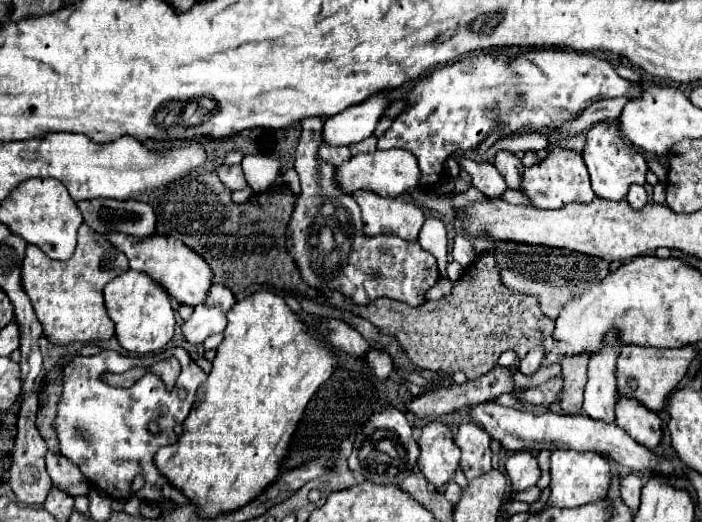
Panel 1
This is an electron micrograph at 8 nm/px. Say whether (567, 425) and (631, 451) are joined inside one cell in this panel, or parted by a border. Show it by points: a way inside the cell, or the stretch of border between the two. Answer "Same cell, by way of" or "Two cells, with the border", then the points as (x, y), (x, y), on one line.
Same cell, by way of (631, 449)

